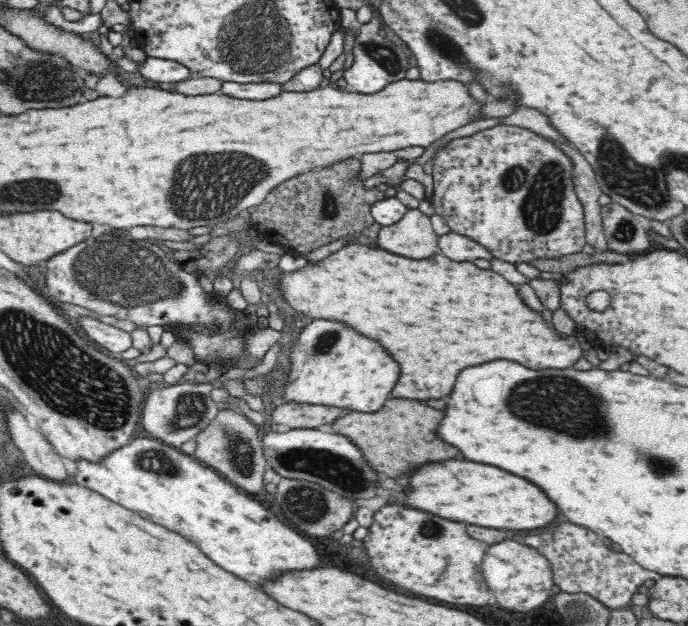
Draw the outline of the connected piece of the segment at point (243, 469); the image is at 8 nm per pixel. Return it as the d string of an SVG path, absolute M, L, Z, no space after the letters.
M230 408L220 409L210 423L196 434L196 448L192 455L243 492L254 495L265 488L262 475L268 466L258 438L258 429L259 426L244 415Z

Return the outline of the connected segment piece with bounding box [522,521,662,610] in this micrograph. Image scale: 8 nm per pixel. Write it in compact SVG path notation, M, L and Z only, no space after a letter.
M570 521L560 522L542 534L526 534L522 543L534 546L550 560L553 581L562 592L589 594L611 610L632 608L632 597L638 593L638 588L646 584L646 580L662 578L661 574L644 568L616 547L606 546L593 530Z

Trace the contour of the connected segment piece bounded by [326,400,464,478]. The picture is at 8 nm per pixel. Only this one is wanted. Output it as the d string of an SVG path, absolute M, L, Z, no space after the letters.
M388 400L374 414L350 412L342 418L336 418L326 429L328 432L336 432L350 438L356 446L360 446L362 455L374 470L386 472L388 476L394 476L394 478L402 478L412 468L422 466L424 462L464 458L460 450L436 438L436 428L442 418L444 418L444 412L424 406L416 400Z

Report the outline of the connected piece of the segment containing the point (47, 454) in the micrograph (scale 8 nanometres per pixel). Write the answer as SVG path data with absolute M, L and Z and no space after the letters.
M4 406L4 416L13 443L38 475L59 483L68 482L70 476L66 471L66 464L40 429L32 428L26 417L10 406Z

